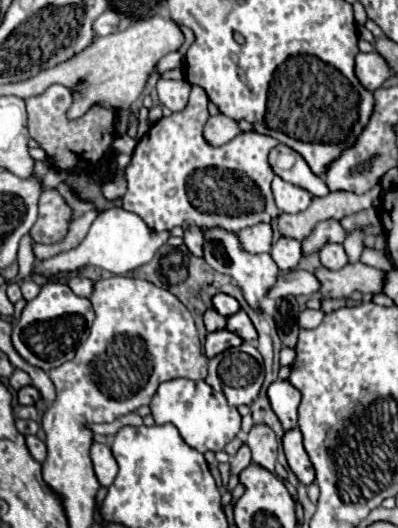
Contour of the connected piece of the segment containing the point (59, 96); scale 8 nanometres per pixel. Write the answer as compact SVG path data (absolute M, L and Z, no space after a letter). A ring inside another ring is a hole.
M50 86L42 96L26 100L30 136L40 144L40 148L46 150L54 166L68 172L96 166L106 156L114 140L114 130L112 130L114 110L94 106L80 120L66 120L66 110L70 104L72 104L72 94L64 86Z

